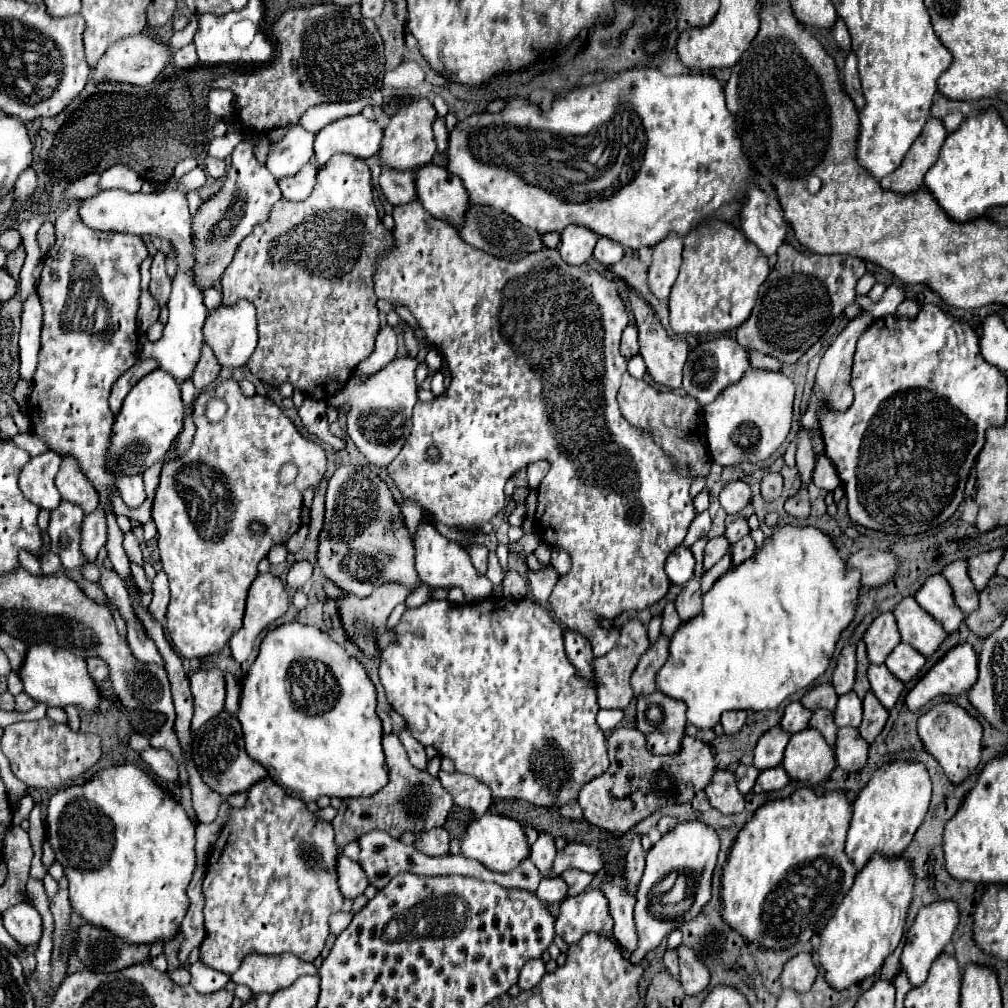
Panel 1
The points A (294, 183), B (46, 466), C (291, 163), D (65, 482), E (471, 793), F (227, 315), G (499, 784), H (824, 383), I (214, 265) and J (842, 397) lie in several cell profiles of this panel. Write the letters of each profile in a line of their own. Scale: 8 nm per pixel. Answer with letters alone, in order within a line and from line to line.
A
B
C
D
E
F
G
H J
I

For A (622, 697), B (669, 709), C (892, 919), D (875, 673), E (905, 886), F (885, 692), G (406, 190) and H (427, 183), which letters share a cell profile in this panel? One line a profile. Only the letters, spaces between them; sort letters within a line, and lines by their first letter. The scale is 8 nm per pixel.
A
B
C E
D F
G
H

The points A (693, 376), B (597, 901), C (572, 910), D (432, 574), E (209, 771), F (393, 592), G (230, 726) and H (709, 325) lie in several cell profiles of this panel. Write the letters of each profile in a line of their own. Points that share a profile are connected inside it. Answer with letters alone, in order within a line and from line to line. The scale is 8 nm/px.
A
B C
D
E G
F
H

